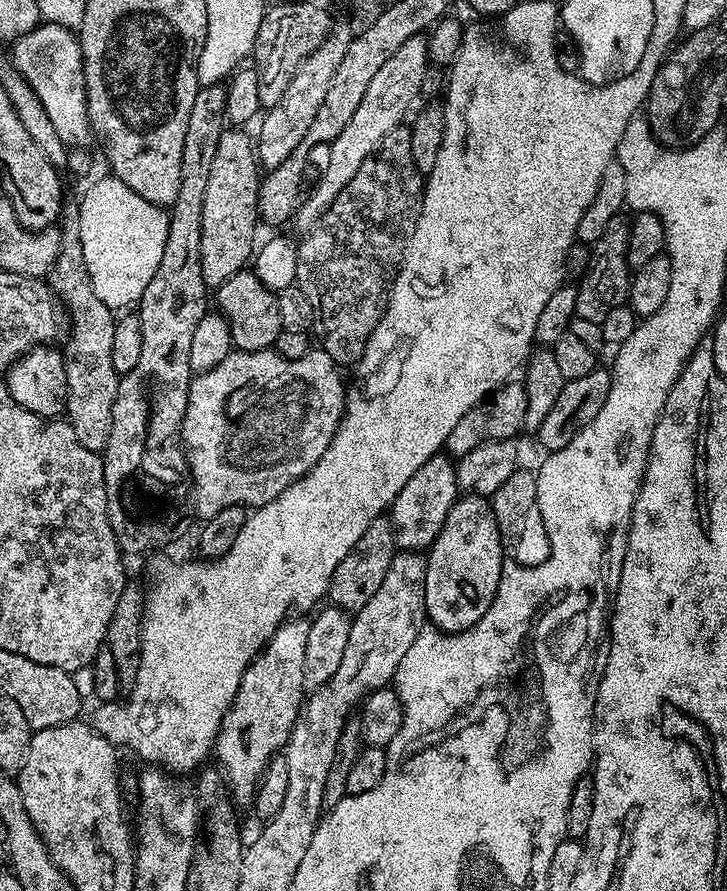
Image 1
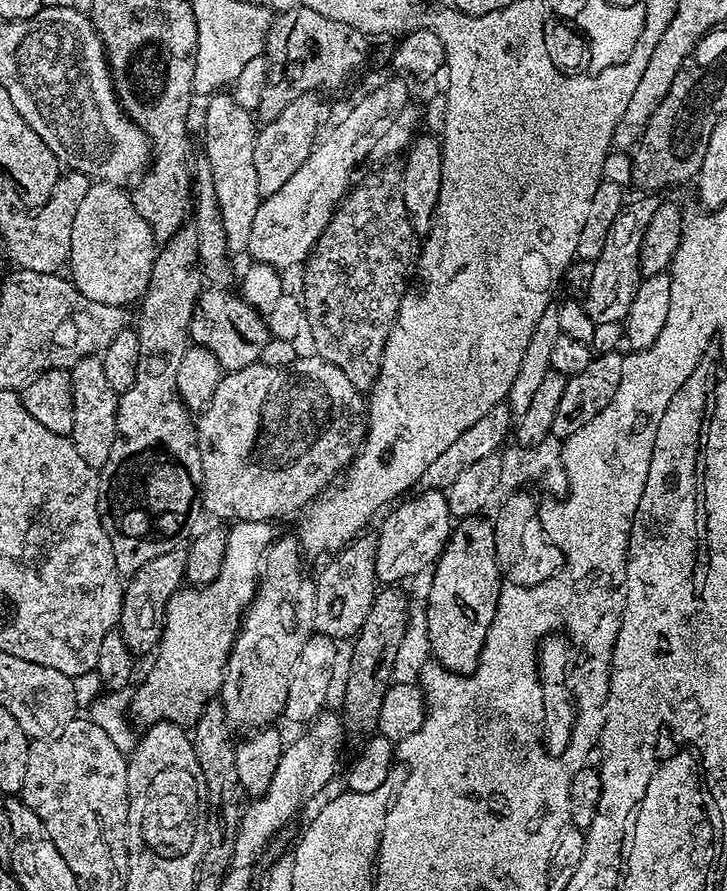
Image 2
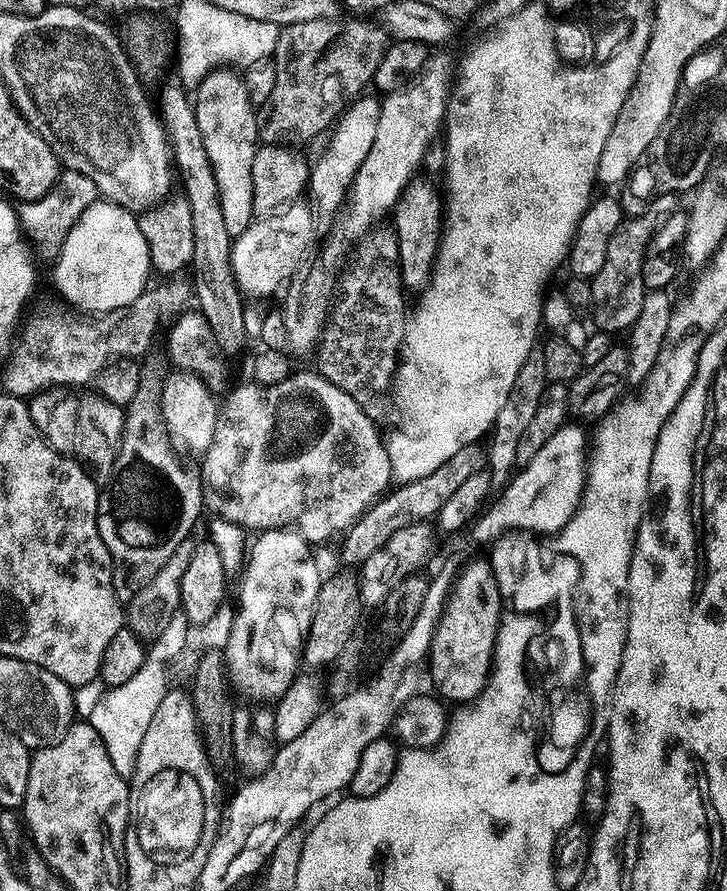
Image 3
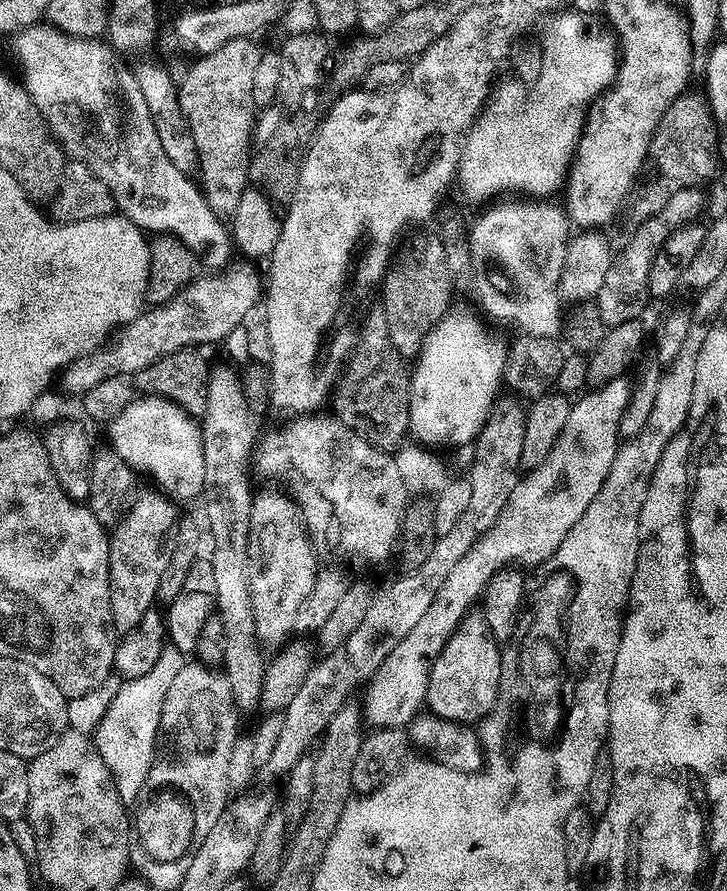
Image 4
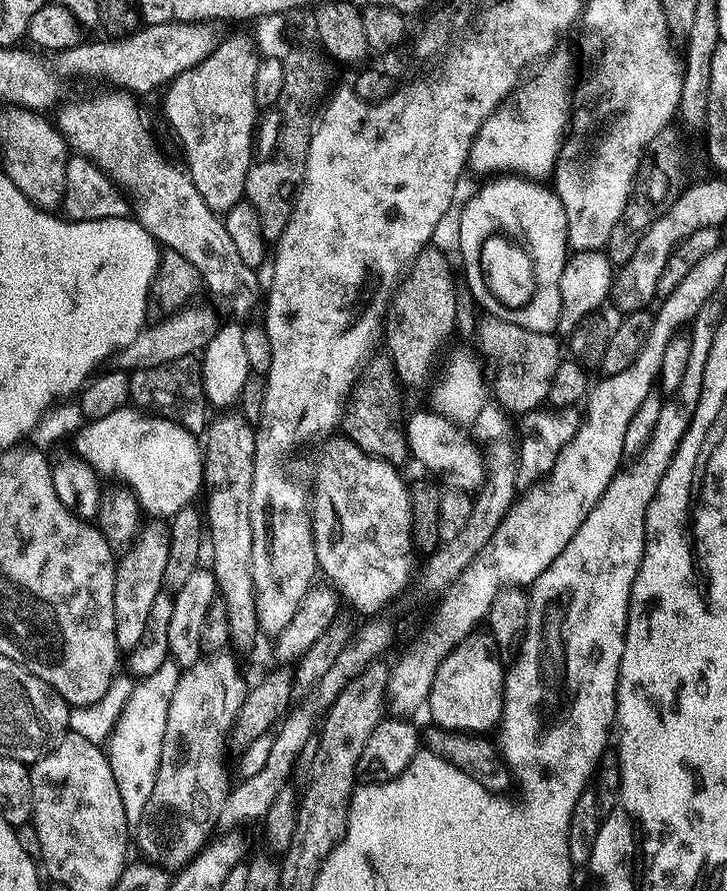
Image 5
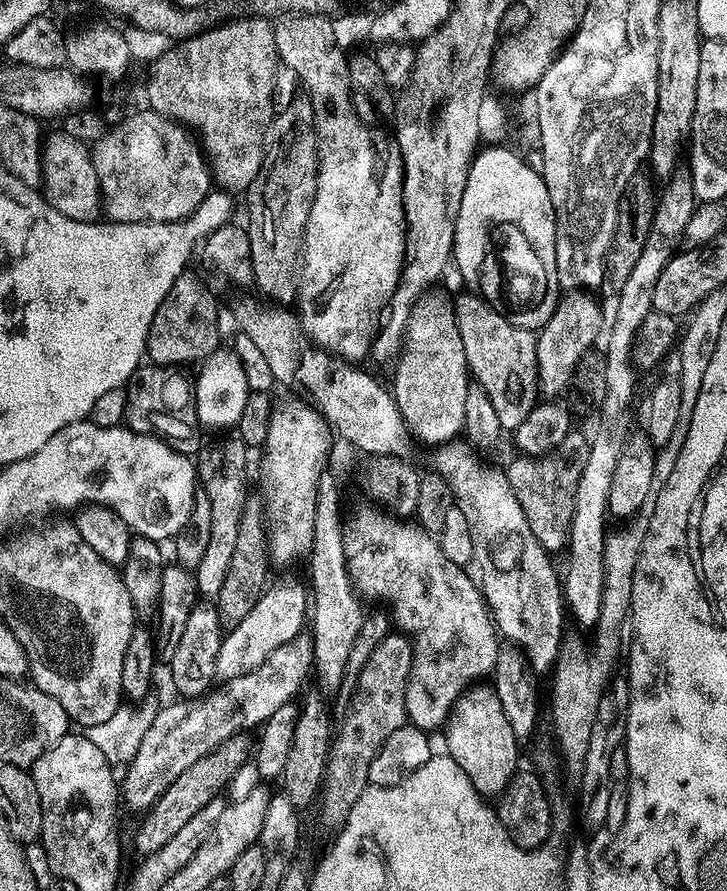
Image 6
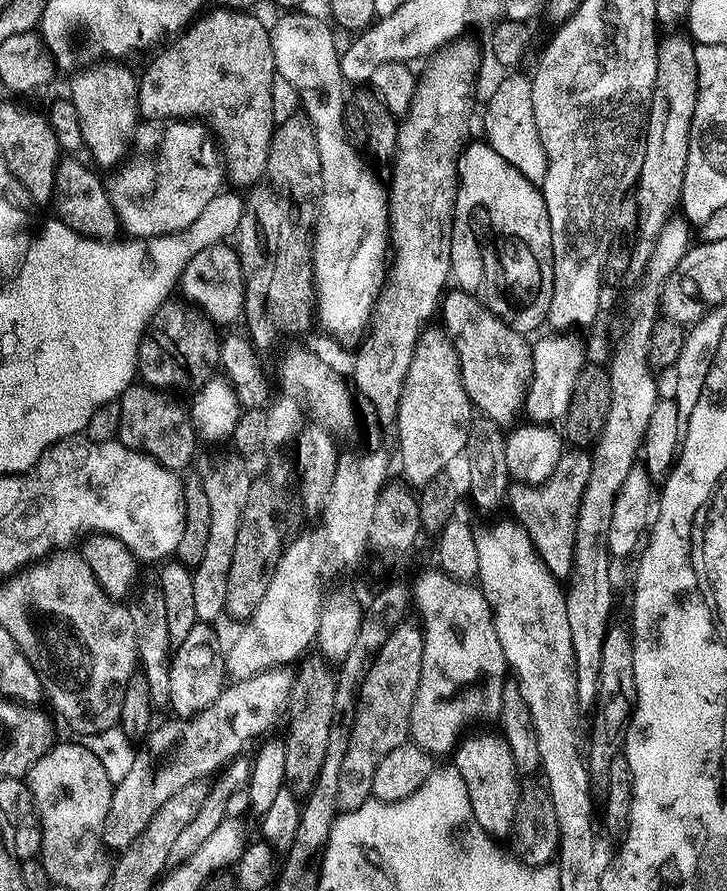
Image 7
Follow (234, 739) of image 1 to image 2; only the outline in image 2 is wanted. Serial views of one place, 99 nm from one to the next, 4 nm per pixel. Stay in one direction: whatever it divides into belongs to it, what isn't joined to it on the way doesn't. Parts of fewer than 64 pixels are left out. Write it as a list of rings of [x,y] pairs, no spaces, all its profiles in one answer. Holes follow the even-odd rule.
[[[292,538],[292,540],[277,539],[272,547],[266,553],[266,563],[262,568],[262,579],[256,590],[256,599],[252,601],[251,607],[246,610],[244,619],[240,625],[240,630],[236,634],[236,640],[232,643],[232,653],[228,656],[228,667],[224,670],[224,684],[220,688],[218,697],[219,702],[223,704],[225,714],[228,717],[228,723],[231,724],[233,729],[239,728],[256,728],[252,730],[260,730],[265,726],[271,725],[272,720],[280,720],[284,715],[284,707],[286,706],[286,696],[290,690],[290,682],[294,674],[294,662],[300,660],[302,654],[302,646],[306,646],[306,642],[312,635],[316,626],[316,581],[310,575],[304,573],[304,568],[300,565],[300,556],[302,557],[302,549],[300,547],[299,539]]]

